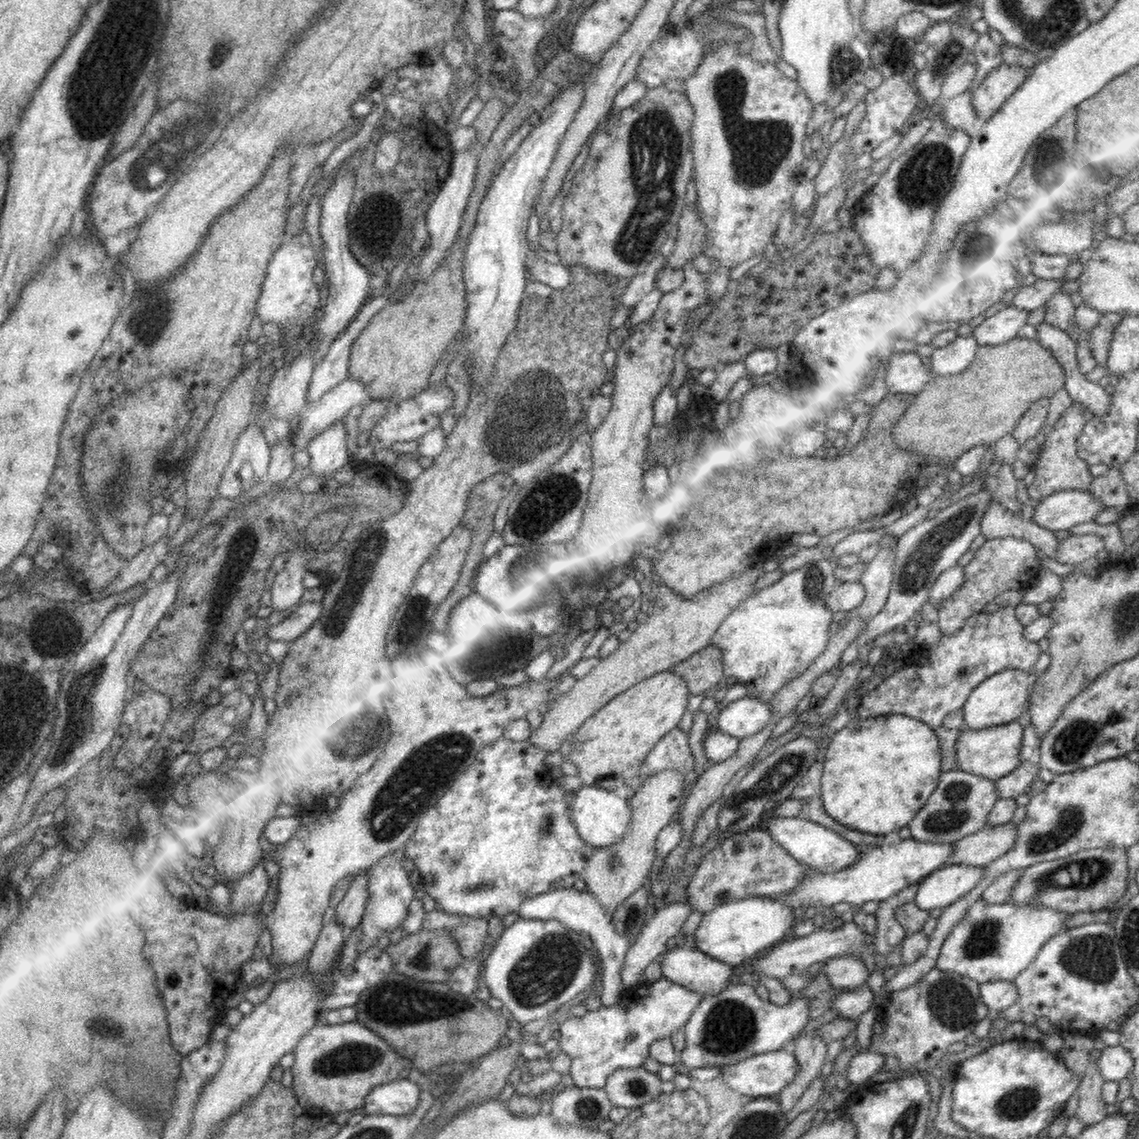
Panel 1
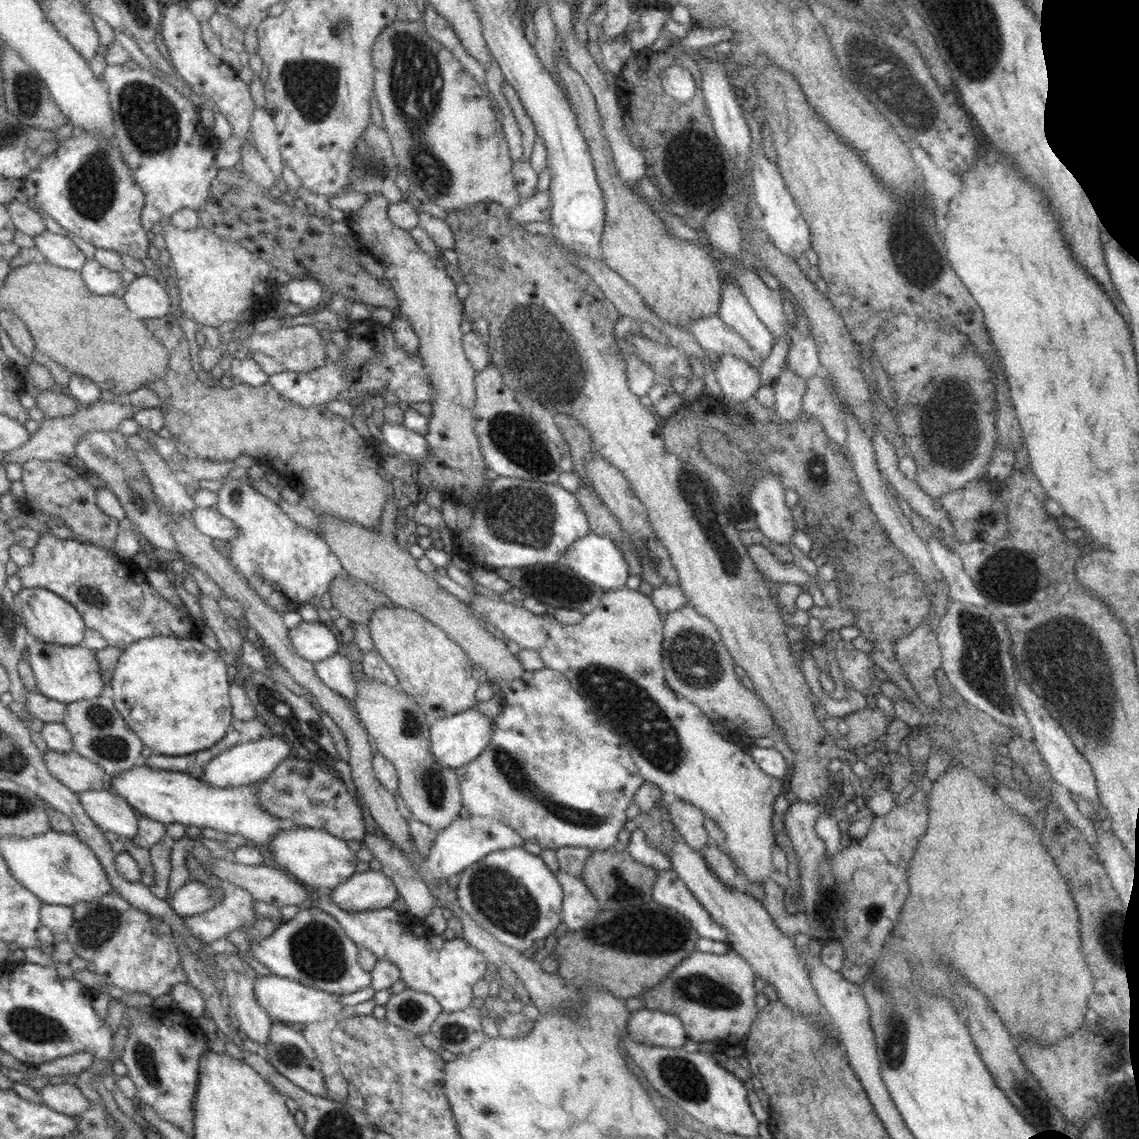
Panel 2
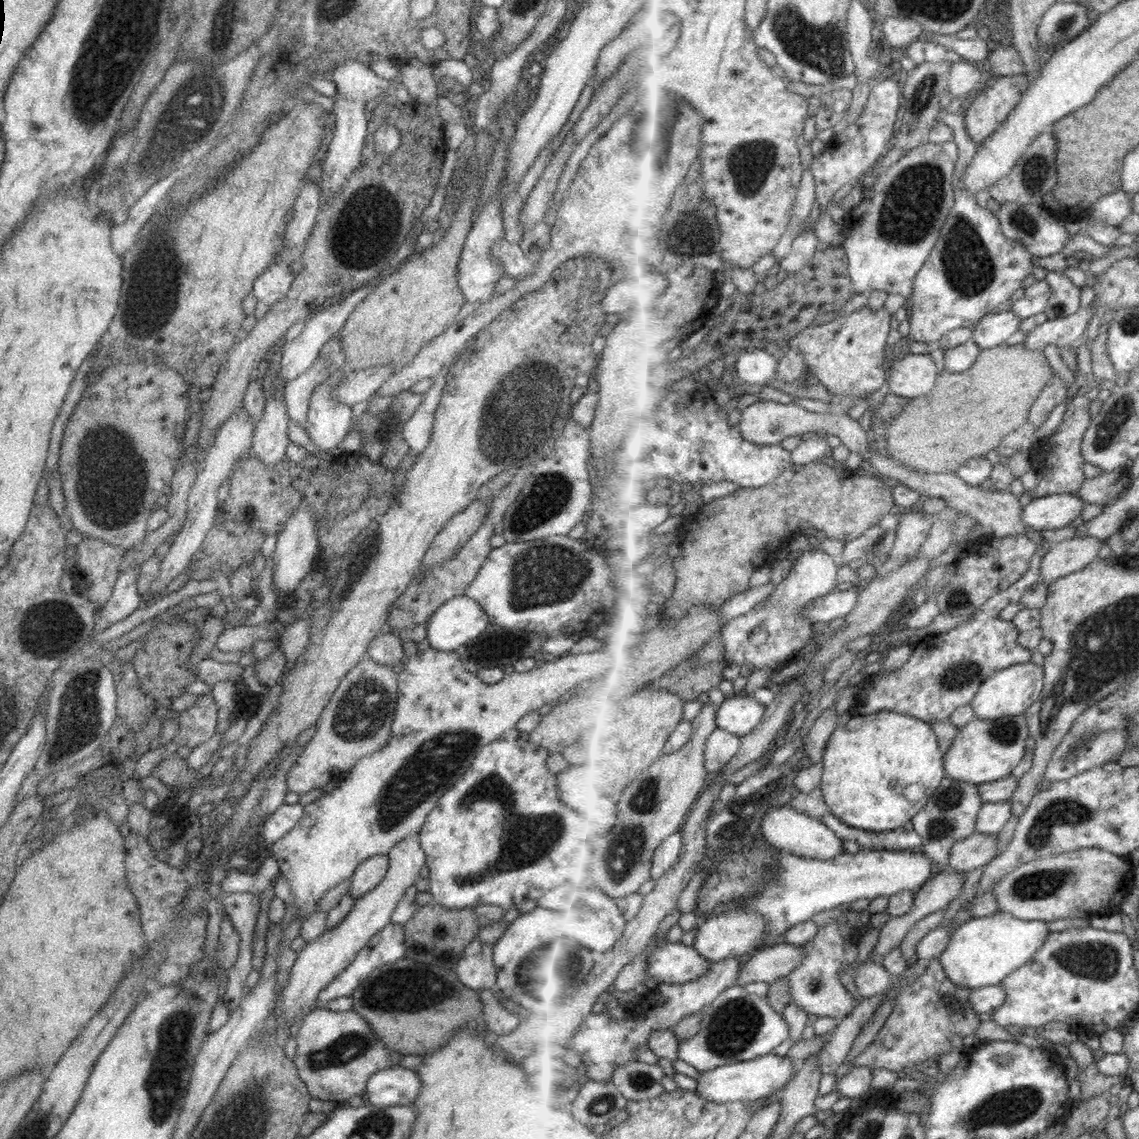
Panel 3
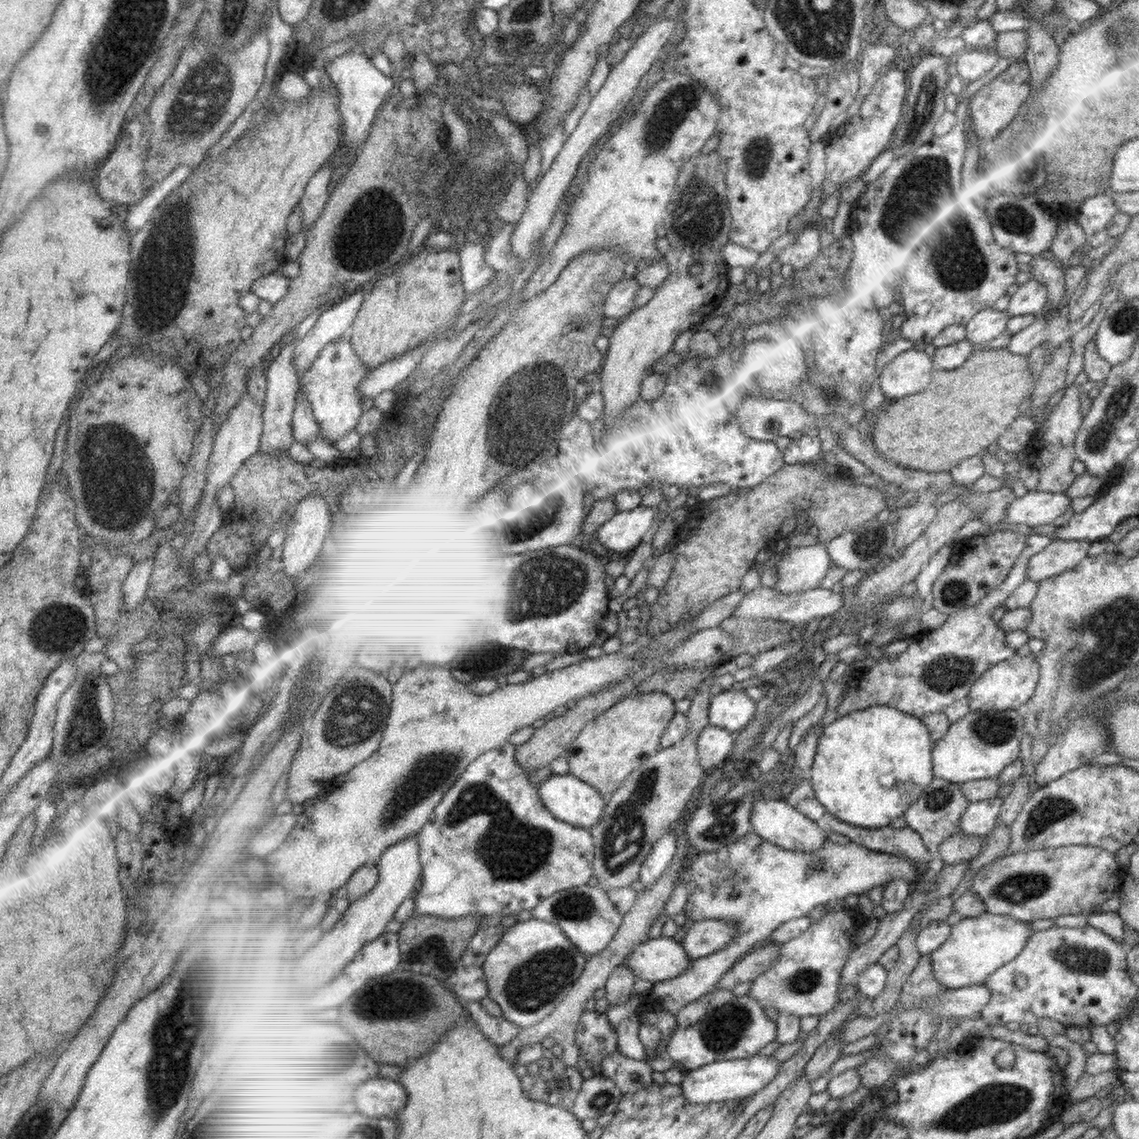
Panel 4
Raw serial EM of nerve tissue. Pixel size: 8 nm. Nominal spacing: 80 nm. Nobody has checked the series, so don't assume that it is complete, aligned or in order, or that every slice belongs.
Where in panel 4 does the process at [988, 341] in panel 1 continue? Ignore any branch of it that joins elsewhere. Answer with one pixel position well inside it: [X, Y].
[988, 324]

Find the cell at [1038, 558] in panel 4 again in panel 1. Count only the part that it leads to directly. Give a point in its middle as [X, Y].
[1077, 549]

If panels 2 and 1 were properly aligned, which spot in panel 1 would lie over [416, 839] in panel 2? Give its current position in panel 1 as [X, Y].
[632, 913]

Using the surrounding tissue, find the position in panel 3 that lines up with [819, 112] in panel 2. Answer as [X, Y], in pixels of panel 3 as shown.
[245, 168]

